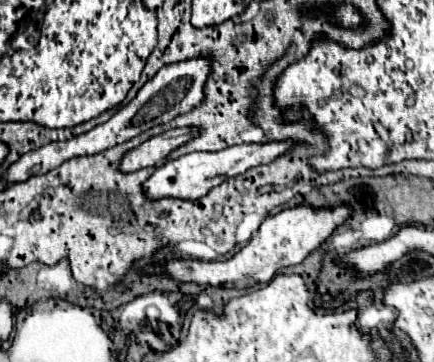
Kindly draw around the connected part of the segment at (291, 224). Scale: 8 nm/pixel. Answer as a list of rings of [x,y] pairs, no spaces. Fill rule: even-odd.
[[[343,202],[339,206],[313,206],[299,204],[295,208],[285,208],[259,226],[257,234],[249,240],[245,248],[241,248],[229,260],[203,262],[203,260],[171,260],[157,268],[147,268],[149,274],[157,274],[165,270],[171,278],[179,282],[195,282],[205,286],[225,286],[225,288],[249,288],[259,282],[269,282],[275,272],[285,266],[301,264],[311,252],[319,250],[321,244],[347,220],[353,218],[353,206]]]

